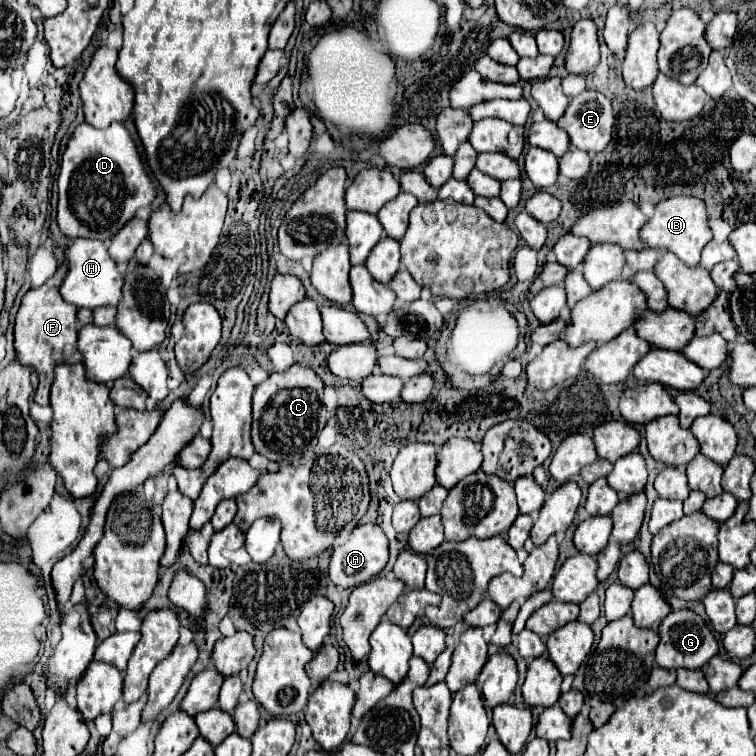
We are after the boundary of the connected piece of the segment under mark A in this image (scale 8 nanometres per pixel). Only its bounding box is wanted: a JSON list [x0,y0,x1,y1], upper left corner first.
[328,523,388,587]

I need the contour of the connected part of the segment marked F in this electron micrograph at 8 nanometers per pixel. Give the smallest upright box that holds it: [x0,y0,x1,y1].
[14,265,82,405]

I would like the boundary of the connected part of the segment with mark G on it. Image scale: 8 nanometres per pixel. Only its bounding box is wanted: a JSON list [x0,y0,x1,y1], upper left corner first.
[656,609,720,669]

